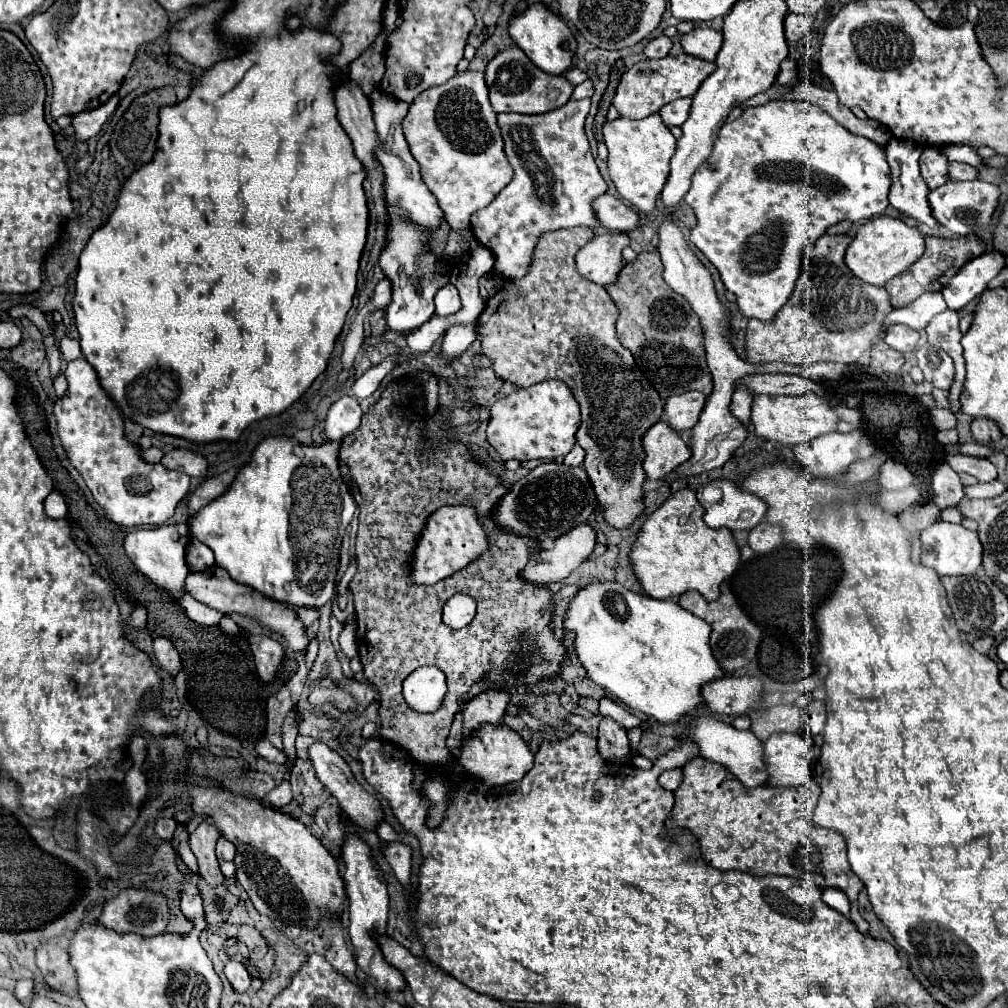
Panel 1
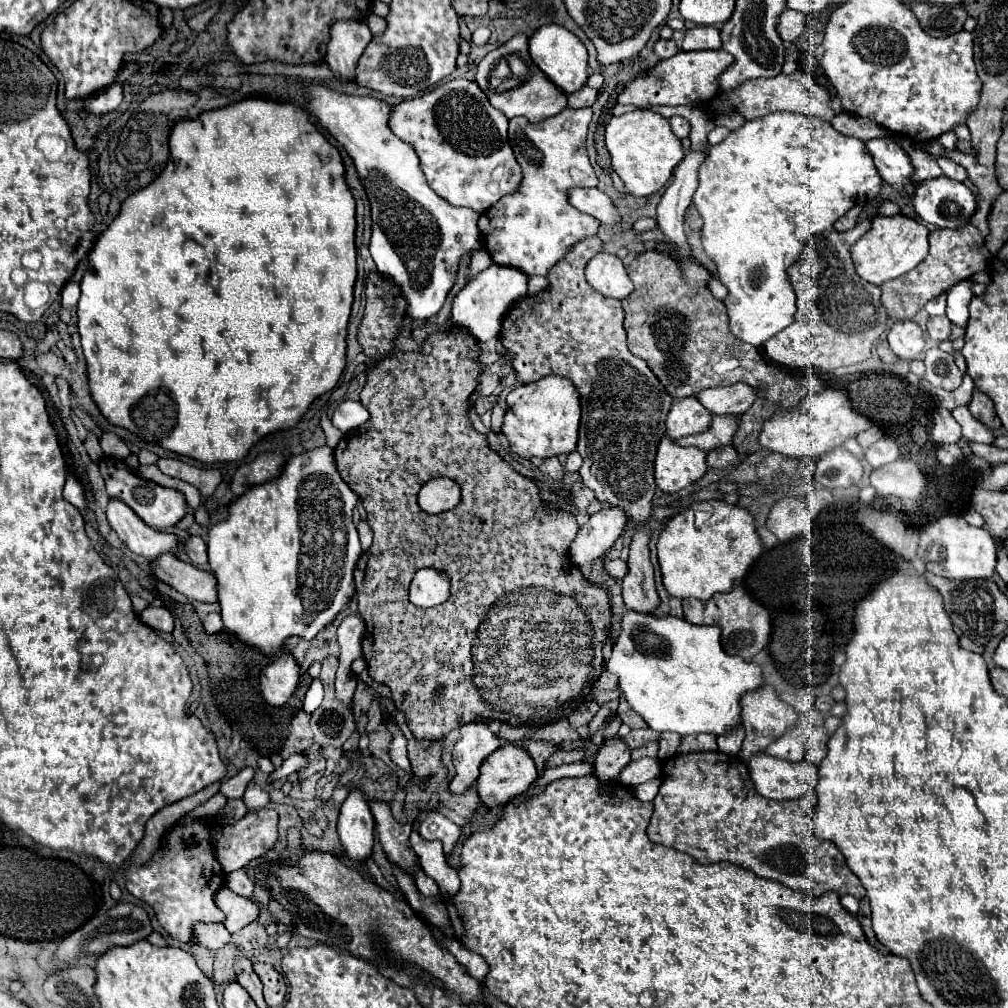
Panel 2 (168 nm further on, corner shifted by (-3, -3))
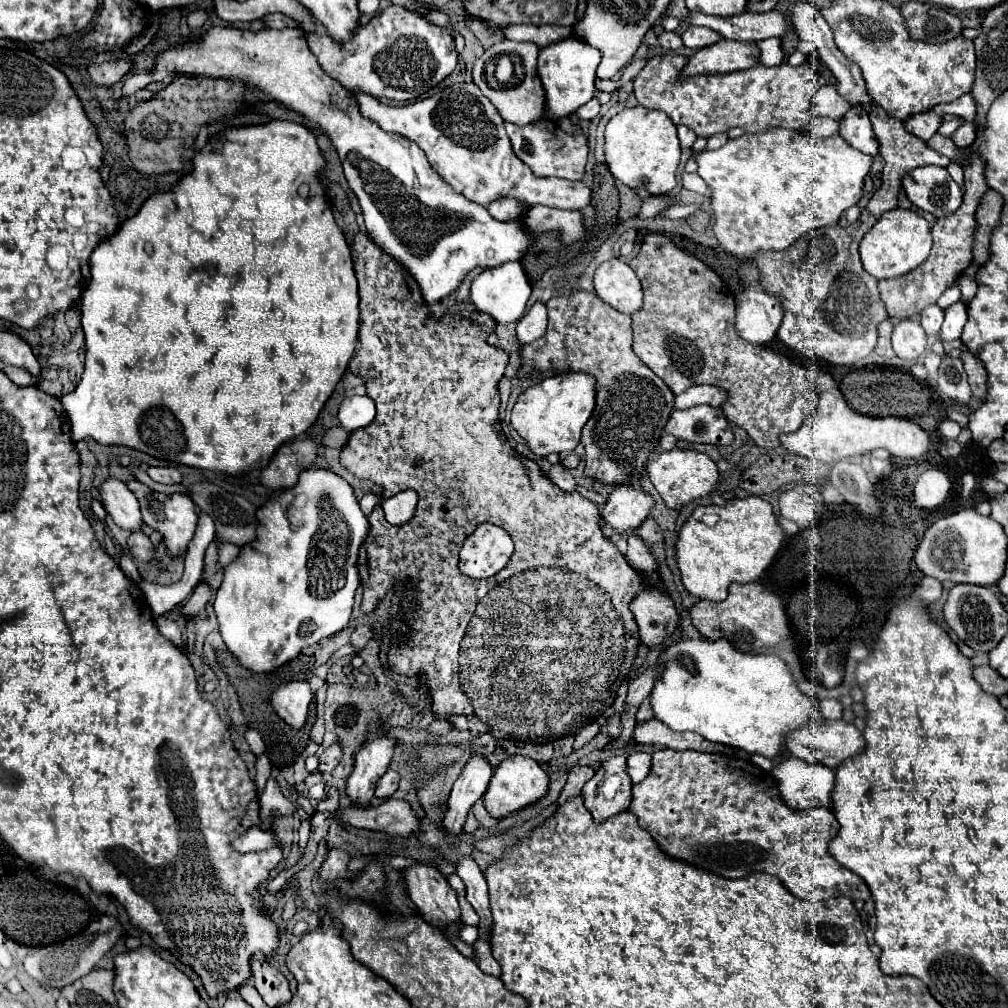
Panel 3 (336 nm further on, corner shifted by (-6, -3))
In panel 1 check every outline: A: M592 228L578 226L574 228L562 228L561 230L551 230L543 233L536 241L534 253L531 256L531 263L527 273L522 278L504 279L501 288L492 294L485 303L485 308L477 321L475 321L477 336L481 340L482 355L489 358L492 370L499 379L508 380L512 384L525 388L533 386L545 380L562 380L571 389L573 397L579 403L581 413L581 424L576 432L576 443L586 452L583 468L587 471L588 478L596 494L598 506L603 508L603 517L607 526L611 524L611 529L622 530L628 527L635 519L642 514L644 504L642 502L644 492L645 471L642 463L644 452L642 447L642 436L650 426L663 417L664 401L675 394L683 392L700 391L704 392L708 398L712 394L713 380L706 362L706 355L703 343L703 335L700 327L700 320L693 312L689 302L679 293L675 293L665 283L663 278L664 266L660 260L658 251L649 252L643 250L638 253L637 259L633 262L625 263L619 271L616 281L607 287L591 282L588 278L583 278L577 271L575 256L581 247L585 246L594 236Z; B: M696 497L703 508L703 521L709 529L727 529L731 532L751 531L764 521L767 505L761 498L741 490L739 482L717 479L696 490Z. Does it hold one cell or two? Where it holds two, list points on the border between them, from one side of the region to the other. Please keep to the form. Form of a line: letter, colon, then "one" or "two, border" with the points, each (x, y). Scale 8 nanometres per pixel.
A: two, border (605, 287), (617, 310), (616, 338), (630, 352), (636, 365), (663, 401)
B: one

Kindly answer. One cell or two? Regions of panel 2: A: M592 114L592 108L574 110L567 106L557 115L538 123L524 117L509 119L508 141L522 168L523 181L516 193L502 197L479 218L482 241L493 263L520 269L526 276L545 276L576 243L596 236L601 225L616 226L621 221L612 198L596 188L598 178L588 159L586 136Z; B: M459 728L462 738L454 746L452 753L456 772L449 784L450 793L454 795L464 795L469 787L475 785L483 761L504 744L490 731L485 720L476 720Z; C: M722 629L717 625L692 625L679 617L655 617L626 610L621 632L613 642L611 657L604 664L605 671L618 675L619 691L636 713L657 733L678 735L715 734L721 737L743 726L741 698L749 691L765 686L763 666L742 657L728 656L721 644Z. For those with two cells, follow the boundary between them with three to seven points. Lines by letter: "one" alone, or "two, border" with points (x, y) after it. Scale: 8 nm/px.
A: two, border (595, 188), (572, 187), (566, 193), (566, 196), (573, 206), (593, 216), (602, 224)
B: one
C: one

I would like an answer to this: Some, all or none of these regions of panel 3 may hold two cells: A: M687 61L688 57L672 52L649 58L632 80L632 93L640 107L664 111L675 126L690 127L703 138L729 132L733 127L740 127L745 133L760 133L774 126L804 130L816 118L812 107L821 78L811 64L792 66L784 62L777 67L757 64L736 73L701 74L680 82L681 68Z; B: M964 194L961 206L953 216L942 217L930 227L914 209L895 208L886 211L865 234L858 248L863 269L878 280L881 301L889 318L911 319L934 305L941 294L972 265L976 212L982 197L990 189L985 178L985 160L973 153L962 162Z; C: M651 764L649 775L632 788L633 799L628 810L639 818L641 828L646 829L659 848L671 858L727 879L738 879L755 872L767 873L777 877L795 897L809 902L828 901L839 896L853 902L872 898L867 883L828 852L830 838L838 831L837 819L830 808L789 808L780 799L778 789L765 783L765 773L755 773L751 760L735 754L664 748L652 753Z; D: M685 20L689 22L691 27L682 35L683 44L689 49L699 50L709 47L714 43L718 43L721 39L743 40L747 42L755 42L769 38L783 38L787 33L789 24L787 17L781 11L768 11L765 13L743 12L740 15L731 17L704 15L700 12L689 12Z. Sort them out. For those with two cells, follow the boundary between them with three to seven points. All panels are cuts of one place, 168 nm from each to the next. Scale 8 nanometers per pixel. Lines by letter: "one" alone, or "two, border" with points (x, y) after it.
A: one
B: two, border (931, 227), (931, 247), (923, 262), (899, 277), (878, 280)
C: one
D: two, border (691, 25), (709, 26), (723, 37)

